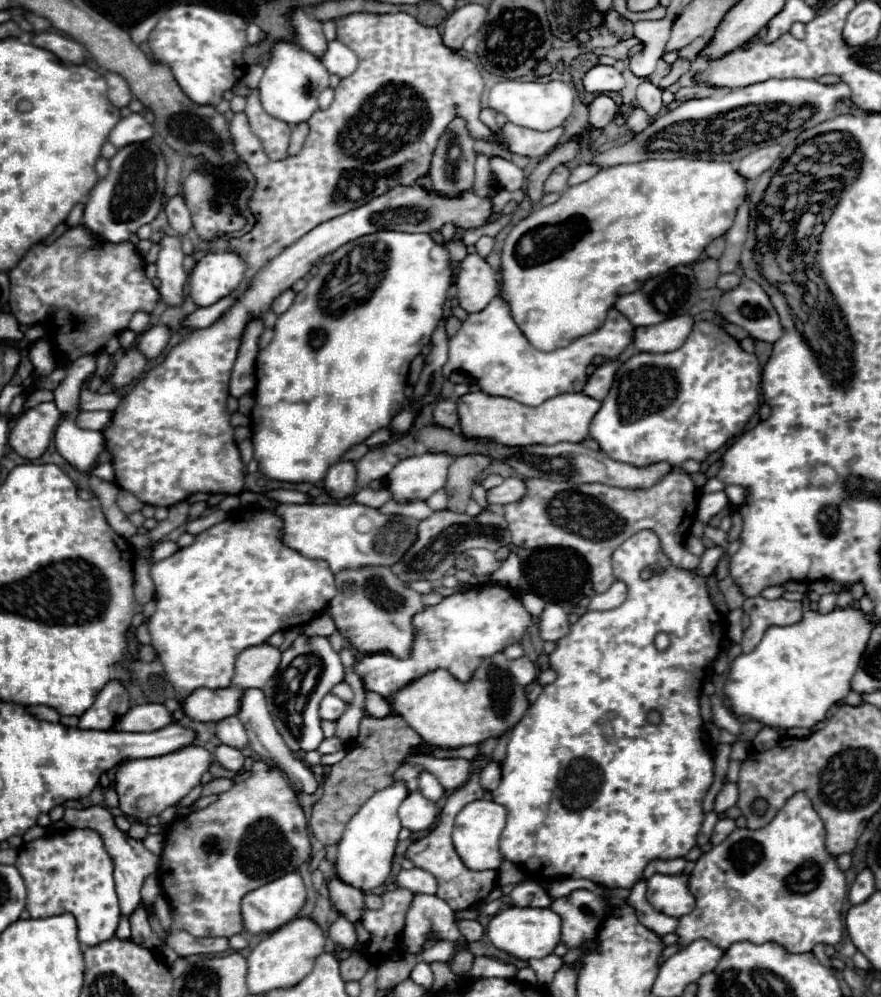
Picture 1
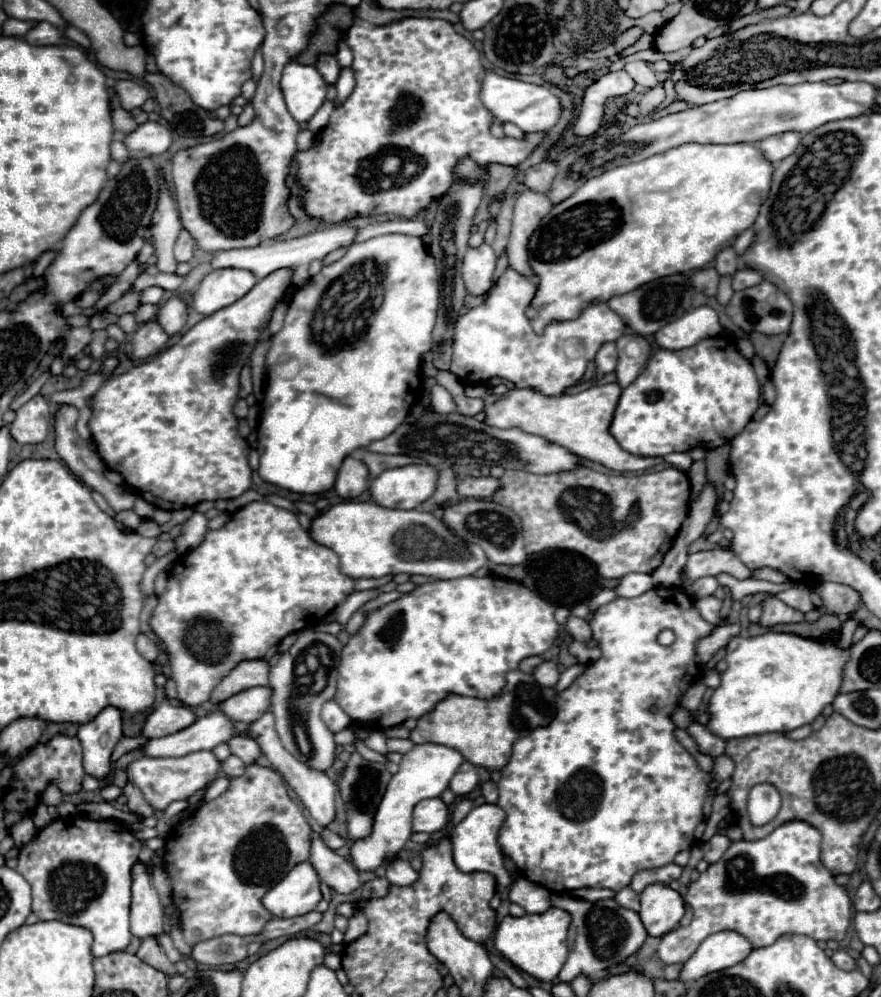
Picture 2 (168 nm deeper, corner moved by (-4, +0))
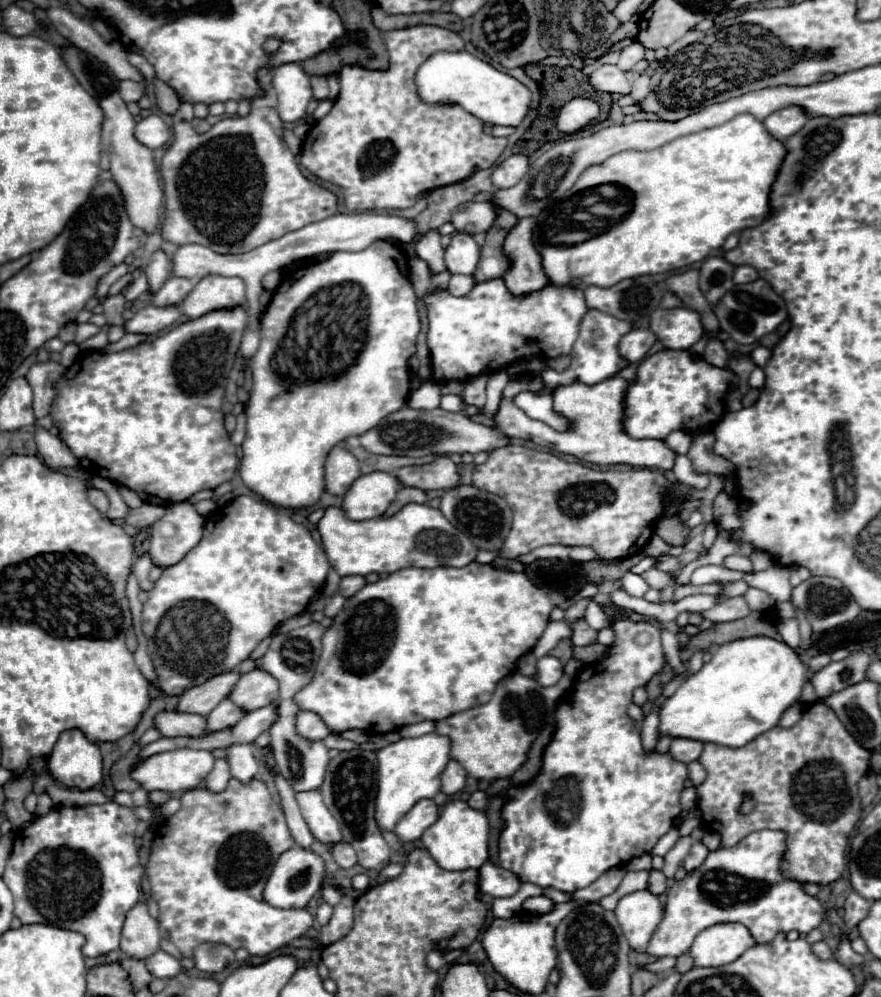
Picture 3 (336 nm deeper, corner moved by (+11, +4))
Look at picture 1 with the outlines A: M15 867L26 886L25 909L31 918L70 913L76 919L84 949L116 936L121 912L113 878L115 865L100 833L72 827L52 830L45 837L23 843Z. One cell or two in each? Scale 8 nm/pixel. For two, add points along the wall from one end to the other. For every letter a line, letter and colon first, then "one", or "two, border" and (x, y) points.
A: one

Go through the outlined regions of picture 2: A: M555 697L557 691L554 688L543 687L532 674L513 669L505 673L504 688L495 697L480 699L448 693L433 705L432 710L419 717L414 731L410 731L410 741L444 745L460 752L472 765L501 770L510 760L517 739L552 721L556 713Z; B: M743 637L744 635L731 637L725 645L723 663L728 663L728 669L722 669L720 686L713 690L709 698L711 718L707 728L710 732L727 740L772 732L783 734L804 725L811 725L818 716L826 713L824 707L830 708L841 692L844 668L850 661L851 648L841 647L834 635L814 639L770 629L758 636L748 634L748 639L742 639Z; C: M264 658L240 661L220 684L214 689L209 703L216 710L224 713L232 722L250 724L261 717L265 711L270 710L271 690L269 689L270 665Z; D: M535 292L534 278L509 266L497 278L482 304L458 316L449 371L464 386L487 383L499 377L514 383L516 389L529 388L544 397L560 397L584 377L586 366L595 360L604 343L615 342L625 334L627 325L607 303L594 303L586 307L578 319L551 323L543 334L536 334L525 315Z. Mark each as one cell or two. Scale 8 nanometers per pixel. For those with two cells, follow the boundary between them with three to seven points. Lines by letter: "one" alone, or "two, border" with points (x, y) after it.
A: one
B: one
C: two, border (268, 686), (245, 688), (212, 705)
D: one

